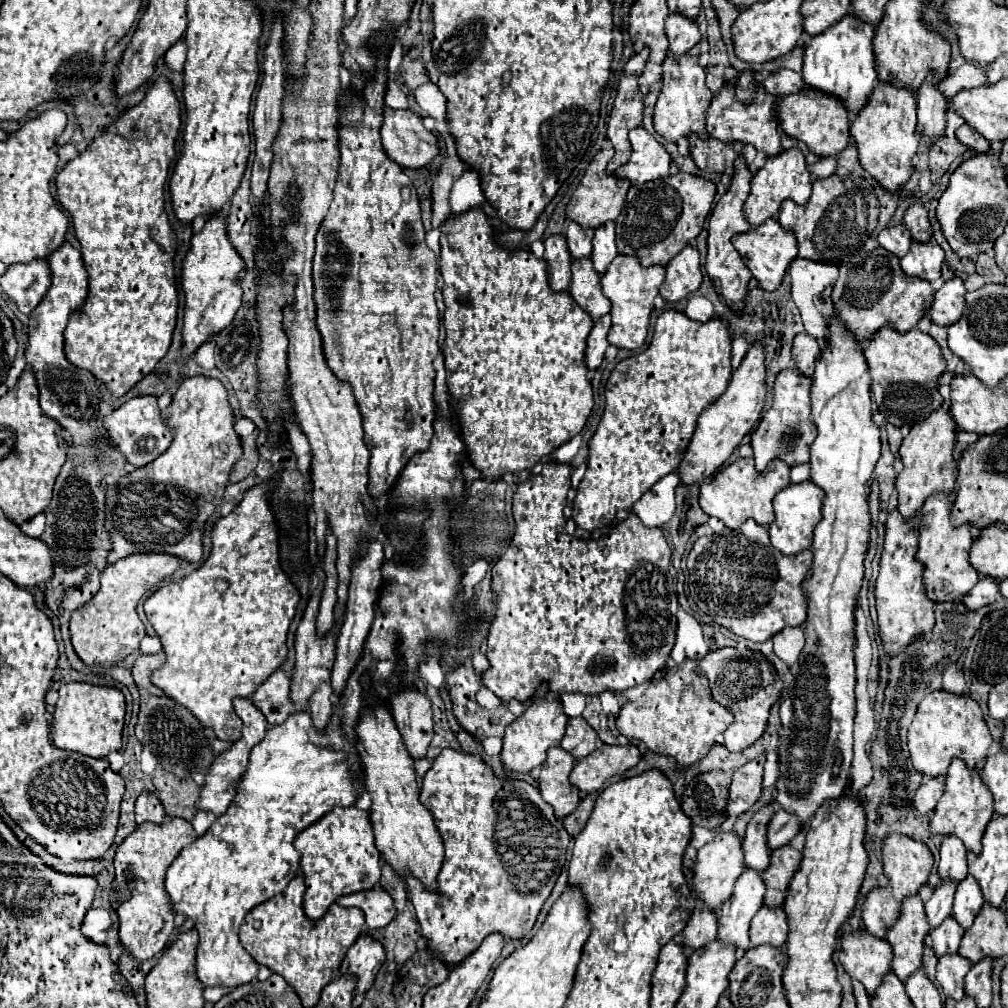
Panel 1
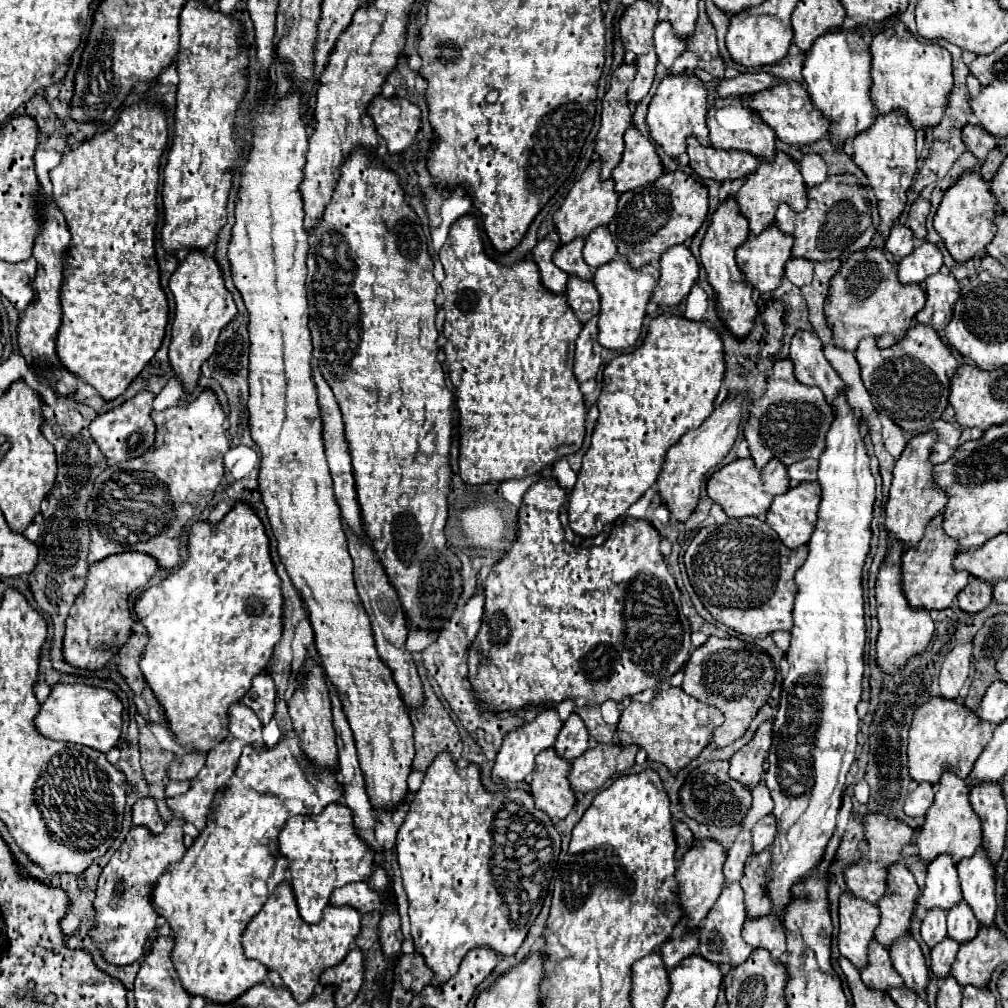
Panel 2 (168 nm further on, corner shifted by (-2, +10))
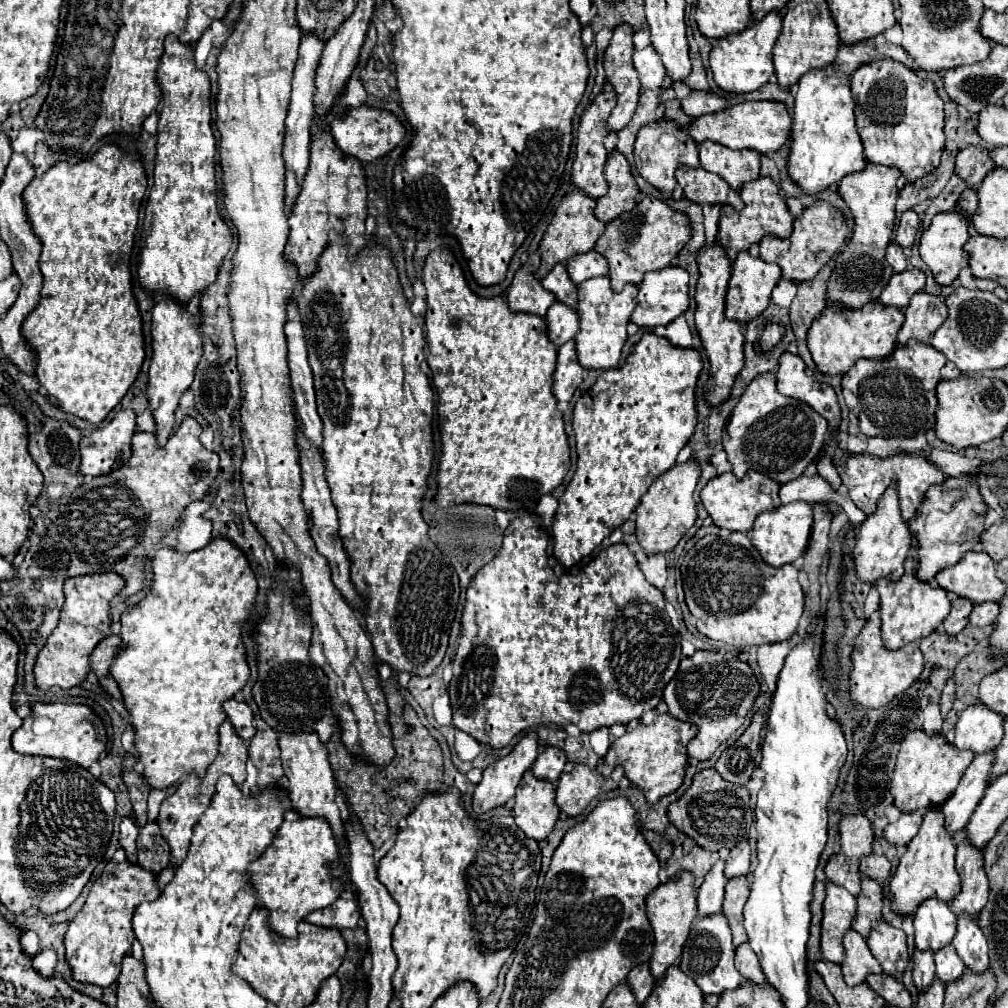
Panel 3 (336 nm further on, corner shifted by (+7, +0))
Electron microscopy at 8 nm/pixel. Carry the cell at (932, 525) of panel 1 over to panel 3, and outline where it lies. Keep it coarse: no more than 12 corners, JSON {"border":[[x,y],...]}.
{"border":[[879,578],[887,650],[929,636],[949,614],[947,592]]}

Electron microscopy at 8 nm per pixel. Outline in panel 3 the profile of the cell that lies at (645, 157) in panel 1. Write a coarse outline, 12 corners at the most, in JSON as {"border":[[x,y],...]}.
{"border":[[617,150],[607,156],[609,192],[595,216],[607,222],[635,208],[639,188],[629,162]]}

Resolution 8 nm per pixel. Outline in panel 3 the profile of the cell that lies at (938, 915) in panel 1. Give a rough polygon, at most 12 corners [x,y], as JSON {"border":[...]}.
{"border":[[933,954],[913,956],[913,984],[923,994],[935,980]]}

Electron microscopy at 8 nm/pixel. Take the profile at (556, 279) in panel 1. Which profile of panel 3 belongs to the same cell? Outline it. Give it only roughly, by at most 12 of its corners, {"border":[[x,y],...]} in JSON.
{"border":[[539,254],[517,270],[509,310],[545,316],[555,302],[535,278]]}

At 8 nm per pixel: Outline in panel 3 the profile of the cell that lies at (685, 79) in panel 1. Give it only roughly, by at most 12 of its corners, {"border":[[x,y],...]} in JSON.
{"border":[[671,120],[645,124],[637,172],[671,198],[679,166],[697,168],[691,136]]}

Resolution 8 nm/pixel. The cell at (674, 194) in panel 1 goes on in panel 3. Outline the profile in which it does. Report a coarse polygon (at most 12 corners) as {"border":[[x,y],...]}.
{"border":[[645,196],[607,224],[595,252],[611,286],[667,268],[691,238],[687,216]]}

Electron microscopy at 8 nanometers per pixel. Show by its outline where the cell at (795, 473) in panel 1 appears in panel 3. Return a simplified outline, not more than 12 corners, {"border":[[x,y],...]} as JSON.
{"border":[[803,474],[779,490],[781,504],[841,502],[819,474]]}

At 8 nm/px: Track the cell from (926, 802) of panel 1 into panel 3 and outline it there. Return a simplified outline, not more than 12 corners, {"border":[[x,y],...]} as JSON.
{"border":[[921,812],[901,814],[887,824],[883,838],[893,846],[907,846],[923,822]]}

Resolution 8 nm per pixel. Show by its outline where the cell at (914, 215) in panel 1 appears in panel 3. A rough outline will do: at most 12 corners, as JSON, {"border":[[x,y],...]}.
{"border":[[913,210],[903,212],[895,242],[911,248],[921,228],[919,216]]}

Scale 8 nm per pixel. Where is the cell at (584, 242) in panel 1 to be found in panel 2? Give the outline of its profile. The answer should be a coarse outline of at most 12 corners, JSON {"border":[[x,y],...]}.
{"border":[[584,238],[554,252],[556,266],[584,280],[592,278],[582,258]]}

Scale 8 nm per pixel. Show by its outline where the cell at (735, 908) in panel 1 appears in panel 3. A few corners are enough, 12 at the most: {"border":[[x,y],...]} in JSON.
{"border":[[721,912],[695,918],[679,968],[703,994],[743,984]]}

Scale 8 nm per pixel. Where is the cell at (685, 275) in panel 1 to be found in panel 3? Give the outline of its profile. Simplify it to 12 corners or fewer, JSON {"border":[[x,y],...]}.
{"border":[[683,268],[647,272],[631,322],[667,326],[689,306]]}

